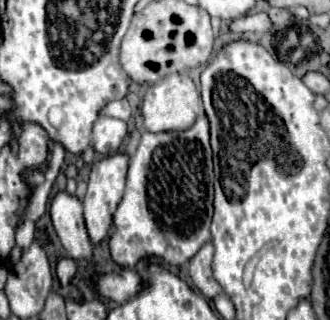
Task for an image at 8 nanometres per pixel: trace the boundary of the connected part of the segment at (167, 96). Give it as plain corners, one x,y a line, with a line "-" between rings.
169,74
161,82
147,88
141,102
141,112
149,132
183,132
195,124
195,118
201,112
201,96
189,76

